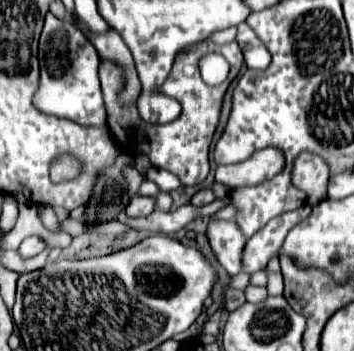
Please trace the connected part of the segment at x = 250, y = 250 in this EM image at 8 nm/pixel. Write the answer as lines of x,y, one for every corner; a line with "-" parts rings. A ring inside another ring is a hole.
305,205
297,211
283,213
275,219
271,219
261,231
257,231
257,235
253,235
253,239
249,239
245,245
245,255
243,255
245,273
263,271
273,257
279,257
279,251
281,251
281,245
283,245
287,233
301,219
305,219
309,215
309,211
311,211
311,207

